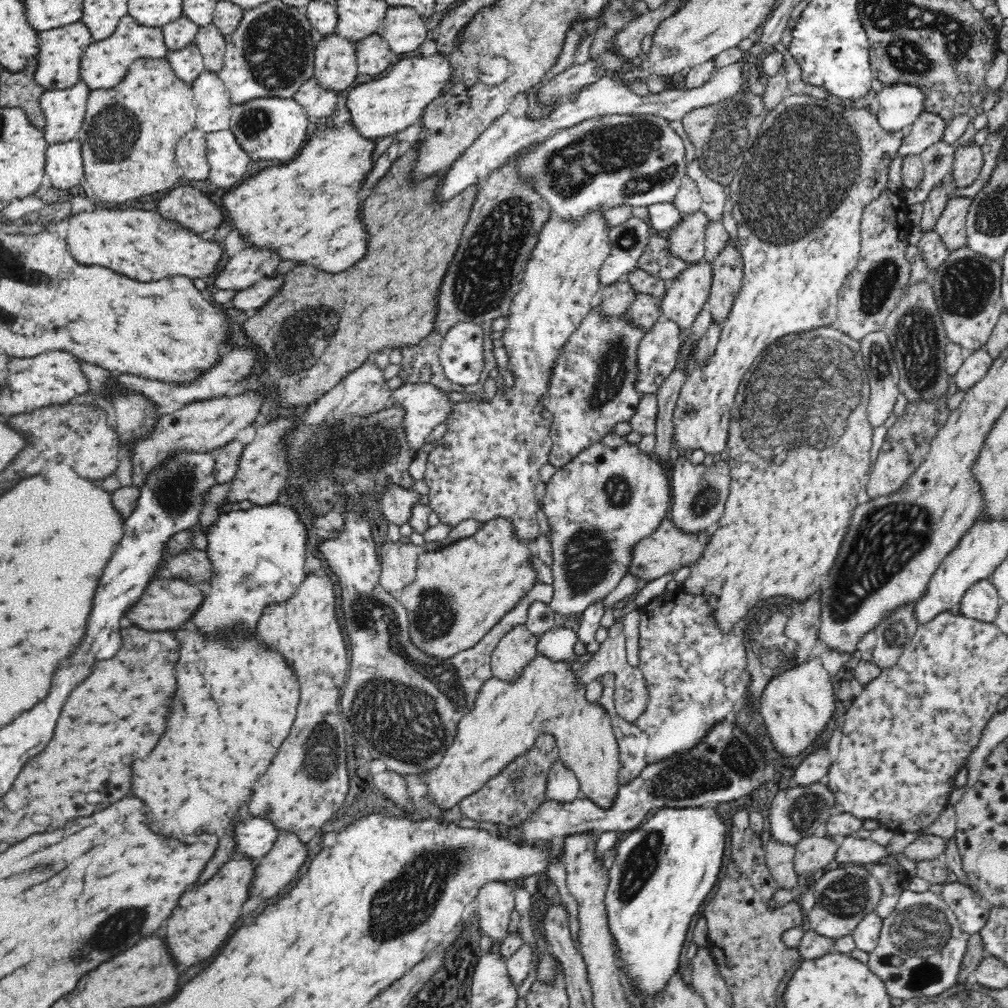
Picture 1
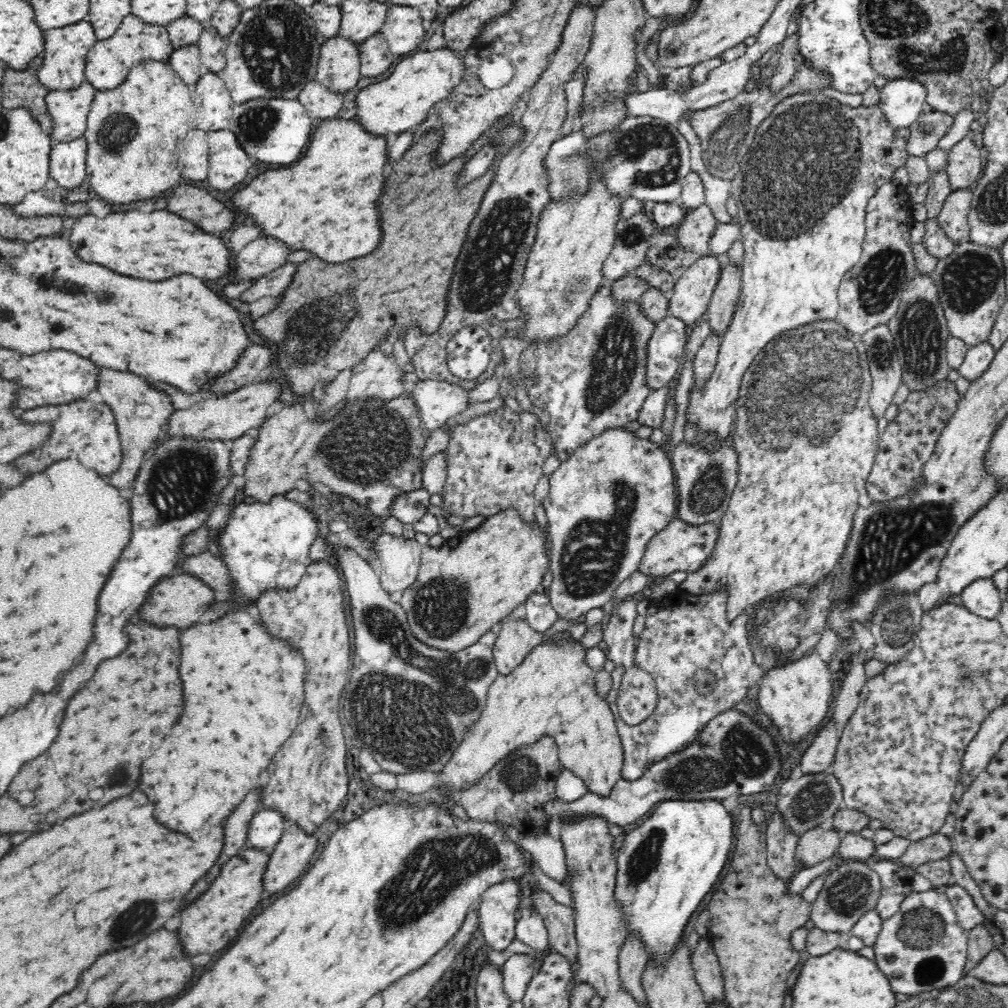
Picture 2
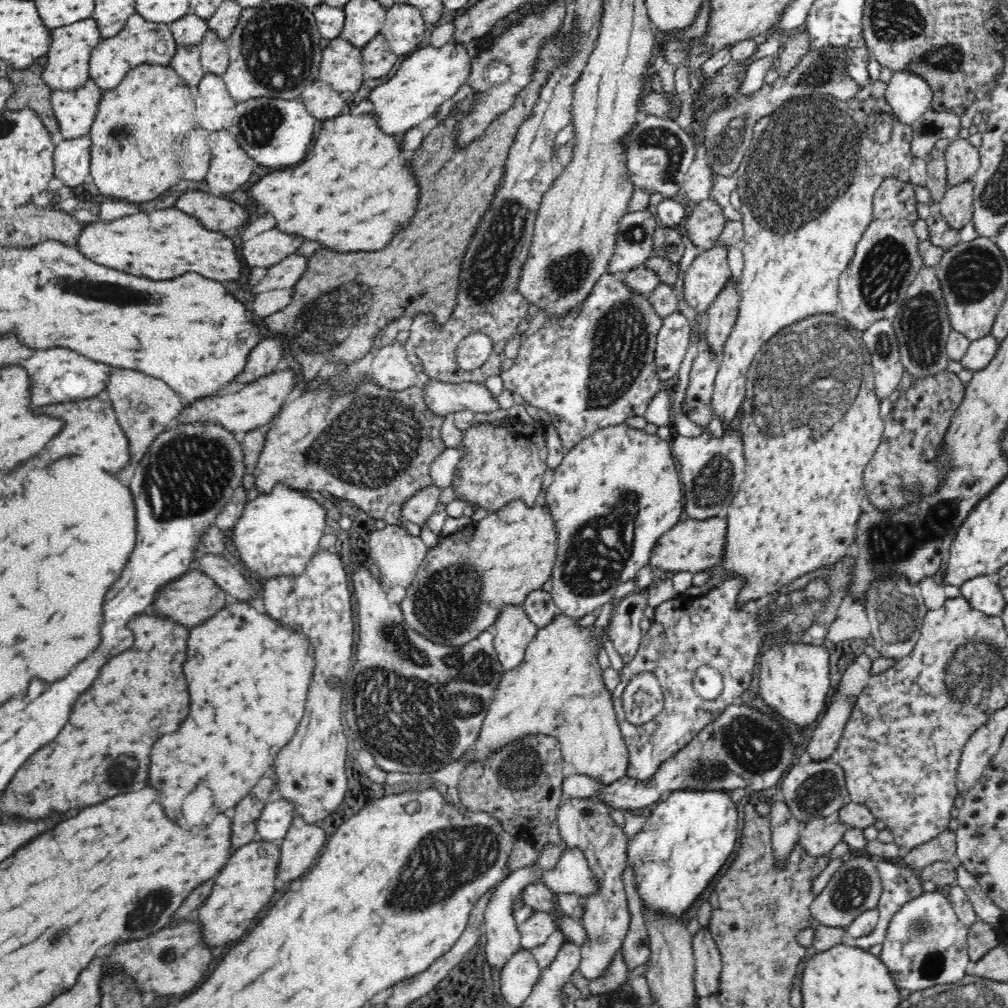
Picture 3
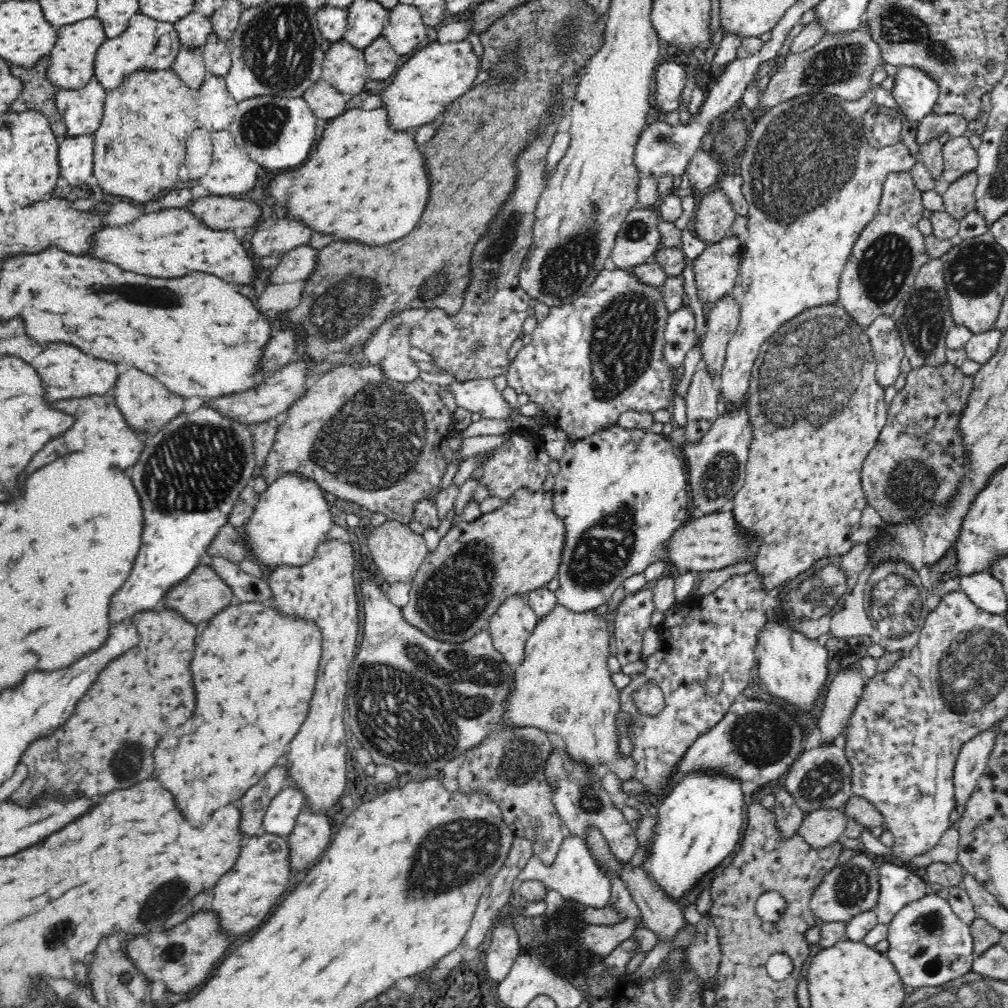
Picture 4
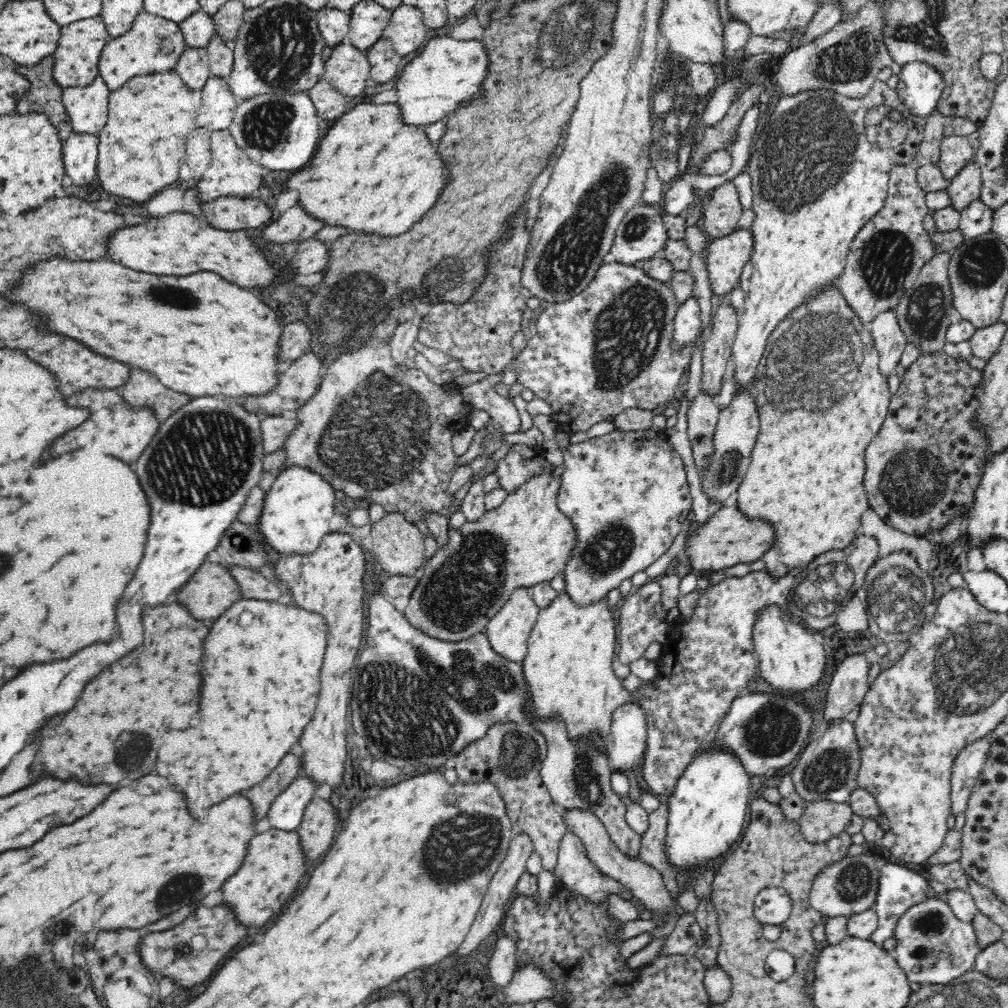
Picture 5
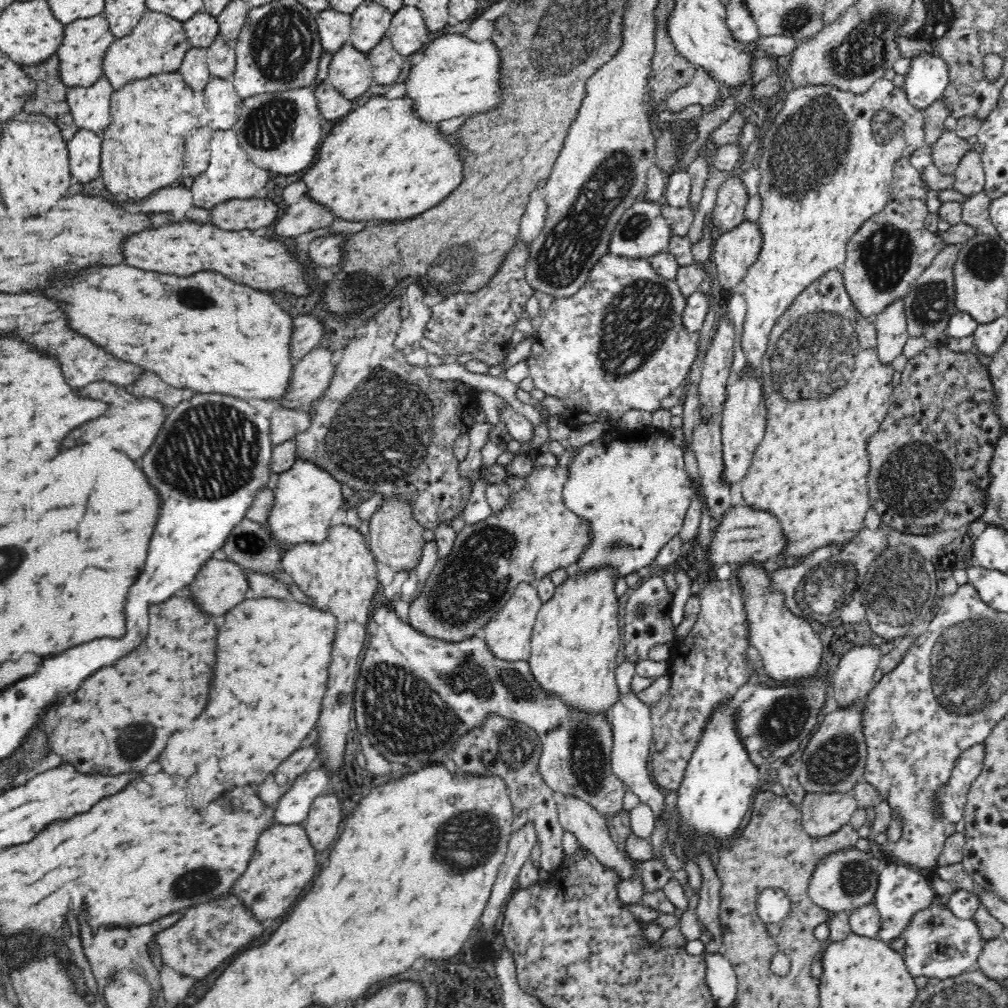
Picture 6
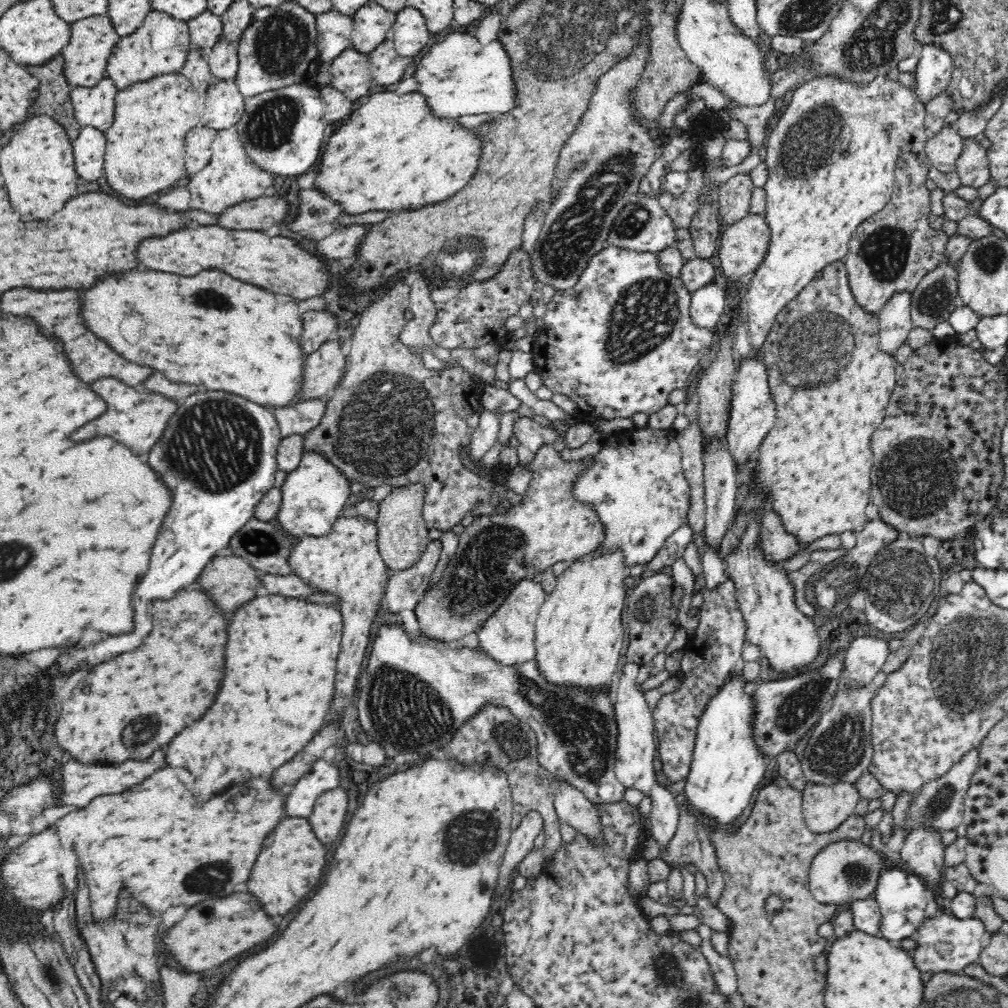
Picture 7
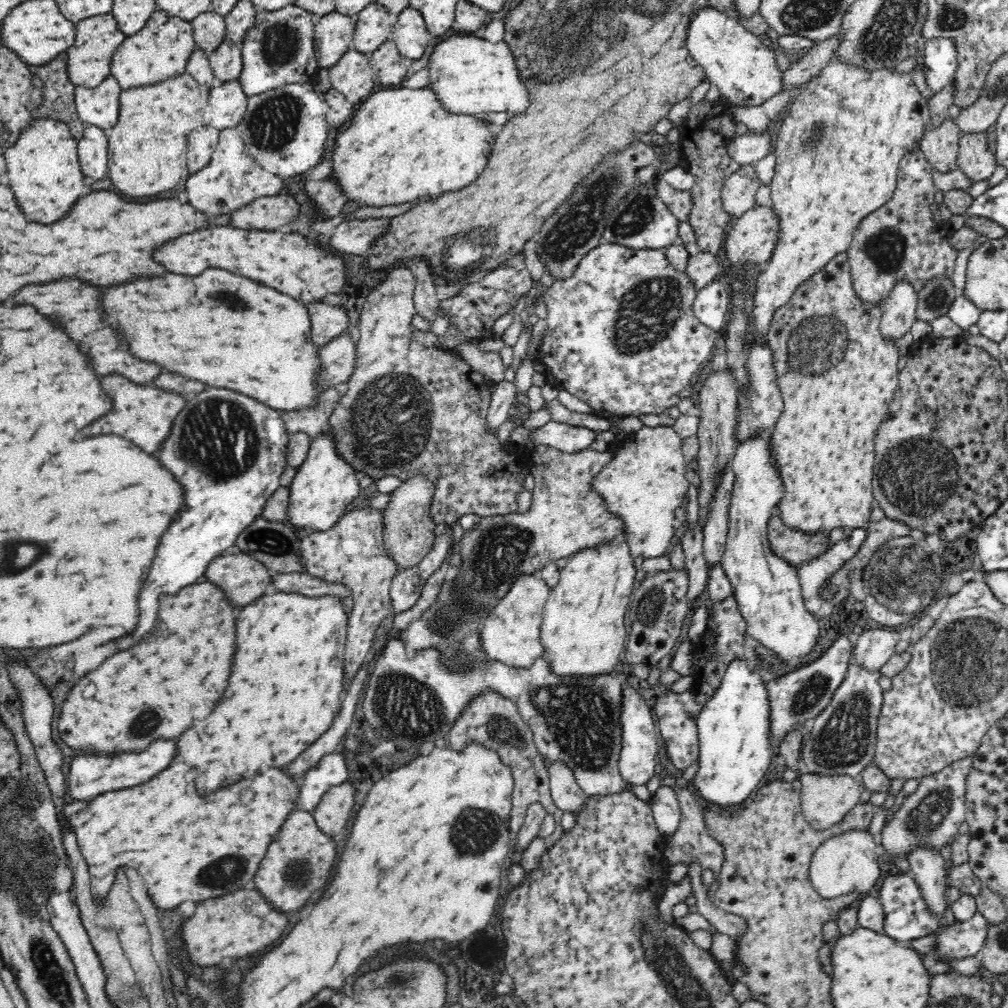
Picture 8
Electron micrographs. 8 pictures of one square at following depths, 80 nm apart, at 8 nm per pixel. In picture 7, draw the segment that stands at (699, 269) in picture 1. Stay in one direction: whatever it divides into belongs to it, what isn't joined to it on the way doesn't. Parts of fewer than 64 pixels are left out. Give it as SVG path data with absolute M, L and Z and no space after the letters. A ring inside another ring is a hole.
M748 214L724 228L717 250L722 274L730 282L746 280L762 262L768 242L770 227L763 214Z

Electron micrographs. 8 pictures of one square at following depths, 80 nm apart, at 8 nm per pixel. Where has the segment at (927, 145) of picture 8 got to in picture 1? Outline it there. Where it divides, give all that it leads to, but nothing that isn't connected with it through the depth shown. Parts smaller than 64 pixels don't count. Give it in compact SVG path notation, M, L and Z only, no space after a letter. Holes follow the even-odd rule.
M974 144L956 149L955 159L951 162L951 172L955 179L955 187L968 188L975 183L980 175L984 161L980 147Z

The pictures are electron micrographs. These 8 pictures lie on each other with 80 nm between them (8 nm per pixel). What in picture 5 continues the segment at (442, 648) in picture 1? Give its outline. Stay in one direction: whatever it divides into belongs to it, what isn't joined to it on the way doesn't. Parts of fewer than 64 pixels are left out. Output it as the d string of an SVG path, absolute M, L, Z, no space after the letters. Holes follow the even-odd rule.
M548 465L548 472L531 478L519 486L498 508L486 511L480 520L466 521L458 529L450 528L447 544L440 546L436 553L429 553L421 567L419 582L409 596L409 604L403 611L403 615L412 626L432 638L443 641L466 640L487 628L490 618L502 608L503 604L506 604L514 590L550 583L557 574L562 573L574 549L575 531L570 519L558 511L556 496L560 477L553 478L552 469L553 467Z

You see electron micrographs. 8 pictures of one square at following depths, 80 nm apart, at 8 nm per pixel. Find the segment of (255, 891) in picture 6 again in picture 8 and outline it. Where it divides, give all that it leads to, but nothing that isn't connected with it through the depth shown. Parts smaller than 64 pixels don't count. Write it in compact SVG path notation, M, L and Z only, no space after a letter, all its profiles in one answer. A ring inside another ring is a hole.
M304 810L292 811L268 848L252 882L260 895L282 912L294 912L308 900L316 902L330 882L330 874L336 864L336 842L318 829L312 813Z

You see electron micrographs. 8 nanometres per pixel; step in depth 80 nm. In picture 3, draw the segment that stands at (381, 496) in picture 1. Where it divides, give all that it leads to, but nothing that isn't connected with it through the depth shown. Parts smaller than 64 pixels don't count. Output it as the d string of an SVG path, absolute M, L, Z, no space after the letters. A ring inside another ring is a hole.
M430 485L415 492L401 506L402 520L405 523L423 525L430 518L430 514L436 510L440 491L438 487Z

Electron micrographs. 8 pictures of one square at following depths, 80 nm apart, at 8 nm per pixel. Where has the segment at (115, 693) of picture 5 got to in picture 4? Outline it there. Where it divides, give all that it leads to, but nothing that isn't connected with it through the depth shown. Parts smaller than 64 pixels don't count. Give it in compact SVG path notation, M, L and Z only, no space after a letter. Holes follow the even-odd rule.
M155 609L137 612L133 616L132 625L140 634L140 644L118 656L110 662L86 692L80 698L76 712L72 718L58 728L52 736L44 740L36 740L22 755L22 764L28 768L28 778L24 786L20 786L8 801L18 802L18 806L32 806L40 798L44 790L58 794L60 798L74 798L76 794L86 794L86 798L104 796L112 790L126 790L154 772L154 748L158 740L170 732L170 728L178 728L184 724L194 712L194 684L190 674L190 662L194 656L194 638L198 630L172 609Z

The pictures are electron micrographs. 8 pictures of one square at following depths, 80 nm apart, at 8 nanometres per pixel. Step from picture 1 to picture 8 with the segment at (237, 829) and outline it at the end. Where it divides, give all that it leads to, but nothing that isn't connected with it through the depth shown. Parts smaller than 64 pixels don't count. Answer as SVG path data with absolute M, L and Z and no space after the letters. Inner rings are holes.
M343 747L336 754L324 755L314 767L305 772L304 782L298 790L298 799L294 800L294 811L304 810L312 813L329 788L346 781L348 766L343 756L345 750L346 747Z

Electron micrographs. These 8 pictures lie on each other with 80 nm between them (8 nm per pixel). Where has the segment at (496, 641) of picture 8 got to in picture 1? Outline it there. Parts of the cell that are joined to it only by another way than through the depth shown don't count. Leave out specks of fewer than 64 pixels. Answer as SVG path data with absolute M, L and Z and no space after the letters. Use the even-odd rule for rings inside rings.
M525 623L512 627L509 633L506 633L500 642L495 646L491 657L491 672L494 677L501 681L513 683L517 681L522 671L536 658L536 642L539 636L533 635L526 628Z

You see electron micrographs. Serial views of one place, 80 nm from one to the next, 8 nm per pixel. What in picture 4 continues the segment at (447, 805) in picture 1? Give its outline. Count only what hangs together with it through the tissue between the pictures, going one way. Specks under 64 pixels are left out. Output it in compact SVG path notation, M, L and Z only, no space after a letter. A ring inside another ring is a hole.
M557 604L541 618L525 644L525 658L514 666L512 690L502 704L502 718L488 735L504 729L534 727L562 738L573 763L600 768L620 780L634 778L634 759L619 752L616 717L622 705L606 665L610 657L606 617L594 611L576 614Z

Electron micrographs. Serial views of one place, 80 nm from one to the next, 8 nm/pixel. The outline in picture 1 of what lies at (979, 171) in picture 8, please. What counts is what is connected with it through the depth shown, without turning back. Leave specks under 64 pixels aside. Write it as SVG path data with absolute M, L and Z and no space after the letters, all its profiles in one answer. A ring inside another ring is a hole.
M949 198L937 220L934 230L950 252L966 245L966 218L971 202L971 198Z

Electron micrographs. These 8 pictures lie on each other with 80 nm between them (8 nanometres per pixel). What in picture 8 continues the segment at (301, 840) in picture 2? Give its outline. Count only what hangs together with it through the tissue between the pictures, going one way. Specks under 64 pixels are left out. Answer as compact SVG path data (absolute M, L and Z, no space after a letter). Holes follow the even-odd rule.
M347 781L325 792L312 812L312 817L322 833L336 840L346 840L355 794L354 786Z

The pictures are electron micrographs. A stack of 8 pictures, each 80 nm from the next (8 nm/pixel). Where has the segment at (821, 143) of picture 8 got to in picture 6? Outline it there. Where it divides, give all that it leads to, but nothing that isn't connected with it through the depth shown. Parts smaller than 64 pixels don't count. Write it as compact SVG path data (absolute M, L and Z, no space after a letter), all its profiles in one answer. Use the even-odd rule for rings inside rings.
M878 80L864 94L840 91L828 85L810 85L792 89L786 95L784 106L760 138L758 157L752 167L758 169L760 185L760 216L756 222L760 229L760 252L754 264L746 270L739 288L743 293L747 310L740 336L744 353L745 373L756 371L767 351L773 326L786 314L794 299L815 280L832 269L840 269L846 260L848 241L870 217L884 210L893 182L893 168L901 158L924 146L924 117L906 99L906 93L888 80ZM886 109L904 122L904 128L885 146L872 138L870 122L875 112Z

